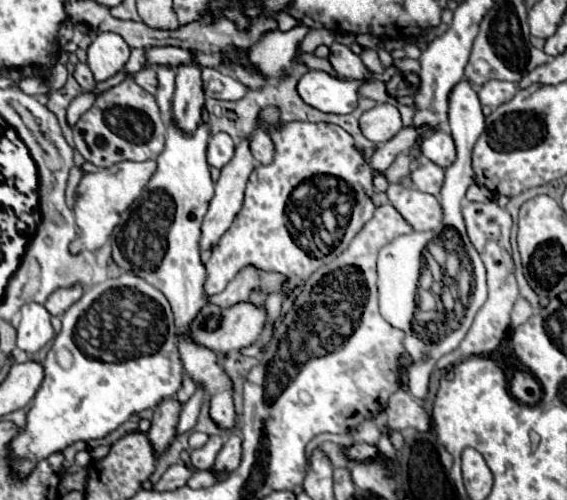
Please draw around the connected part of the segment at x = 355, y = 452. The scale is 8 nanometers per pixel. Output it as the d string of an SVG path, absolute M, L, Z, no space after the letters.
M353 445L353 447L349 447L349 451L347 451L347 457L349 459L353 459L353 461L365 461L365 459L369 459L369 457L377 457L377 449L375 447L371 447L371 445Z

